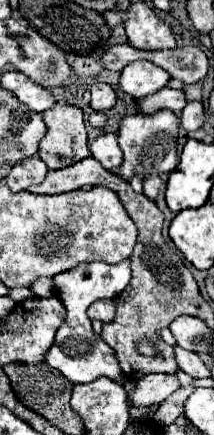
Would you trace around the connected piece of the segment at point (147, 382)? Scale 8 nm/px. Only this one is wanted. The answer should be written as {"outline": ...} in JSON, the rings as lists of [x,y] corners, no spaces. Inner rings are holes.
{"outline":[[[144,375],[134,383],[134,389],[128,395],[132,407],[146,407],[154,403],[162,403],[168,395],[172,395],[180,387],[176,375]]]}

